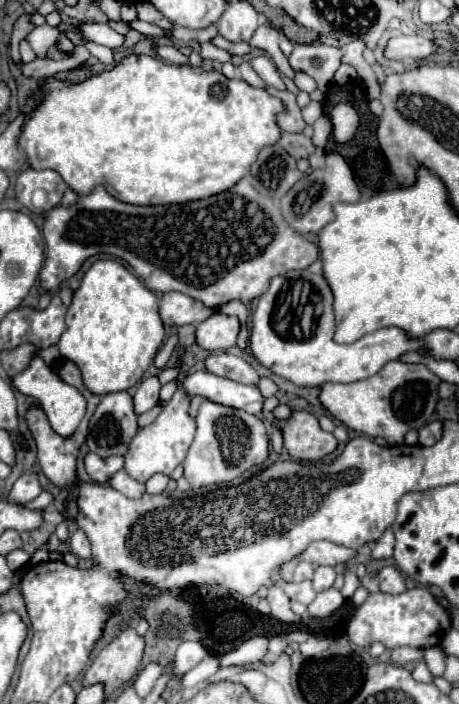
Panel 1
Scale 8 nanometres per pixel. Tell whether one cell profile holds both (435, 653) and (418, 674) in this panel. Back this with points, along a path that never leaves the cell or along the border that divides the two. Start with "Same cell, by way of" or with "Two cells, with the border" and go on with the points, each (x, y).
Two cells, with the border (424, 661), (427, 665), (427, 668), (429, 669), (429, 672), (431, 672), (431, 674), (433, 674), (434, 677)

